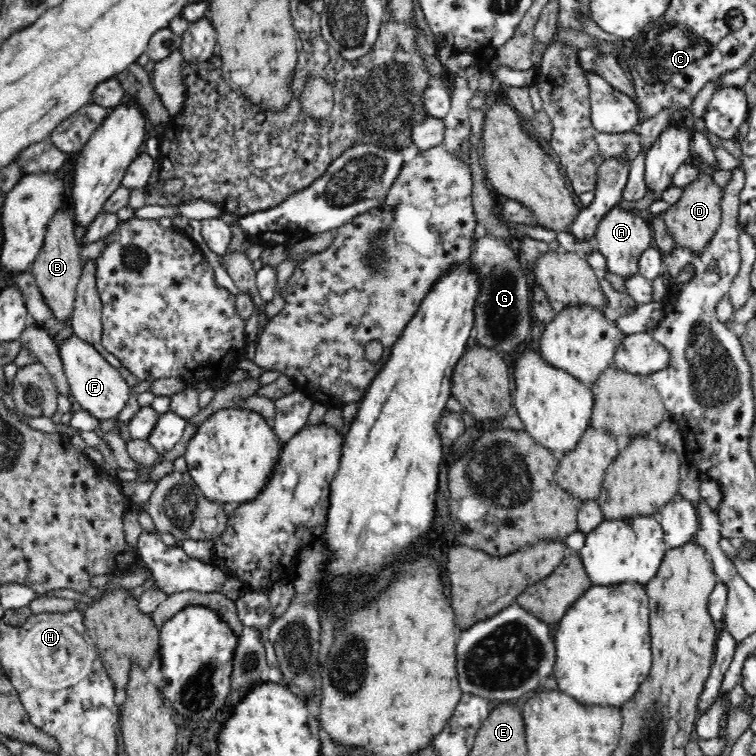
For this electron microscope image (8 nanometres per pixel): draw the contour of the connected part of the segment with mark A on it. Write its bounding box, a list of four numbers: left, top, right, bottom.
[593,203,654,278]

